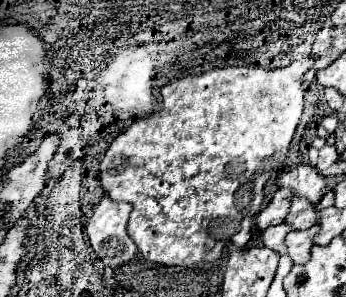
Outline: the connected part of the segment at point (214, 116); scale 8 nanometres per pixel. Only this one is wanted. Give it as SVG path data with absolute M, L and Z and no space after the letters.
M309 58L307 62L297 62L291 64L283 70L261 70L261 68L229 68L229 70L209 70L203 72L199 76L187 76L181 80L175 80L167 86L161 88L161 96L163 96L163 108L161 112L155 112L151 116L139 118L135 120L123 134L119 134L119 138L115 138L101 162L99 168L99 180L105 188L105 194L109 198L113 198L115 202L129 202L133 206L131 218L129 218L129 226L127 232L133 238L133 242L137 244L139 252L143 254L145 260L161 264L161 266L187 266L193 268L199 262L213 262L219 260L223 256L223 248L231 242L231 238L241 232L241 236L247 236L247 242L251 240L253 234L253 224L255 224L255 216L263 210L263 200L265 200L265 192L263 186L265 182L271 178L273 172L279 172L283 166L283 160L287 156L291 138L295 134L295 128L299 124L301 112L303 112L303 74L313 66L313 60Z

